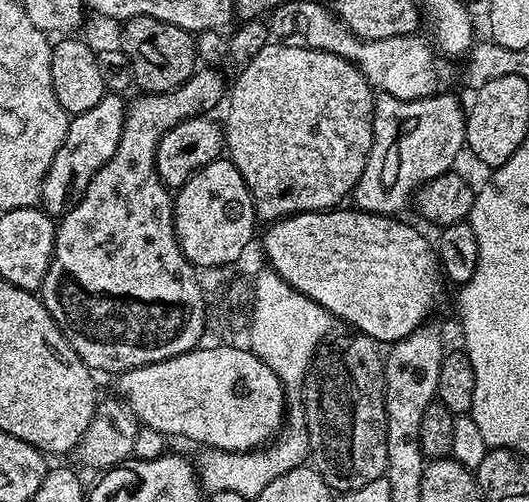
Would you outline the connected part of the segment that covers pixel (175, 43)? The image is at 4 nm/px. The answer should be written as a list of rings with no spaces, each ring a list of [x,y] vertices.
[[[135,17],[124,20],[119,48],[130,59],[133,83],[145,93],[162,95],[186,83],[198,70],[199,58],[194,36],[179,29],[179,25],[167,25],[167,21],[155,21],[155,17]]]

